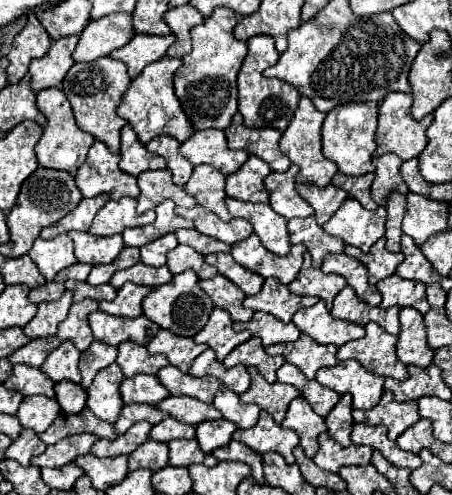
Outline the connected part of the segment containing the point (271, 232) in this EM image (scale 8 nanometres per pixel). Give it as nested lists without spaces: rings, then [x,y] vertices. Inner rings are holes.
[[[227,198],[227,208],[233,218],[245,218],[253,224],[255,234],[261,238],[261,244],[277,254],[283,256],[289,252],[289,234],[287,234],[287,220],[273,212],[269,204],[251,204],[237,198]]]

